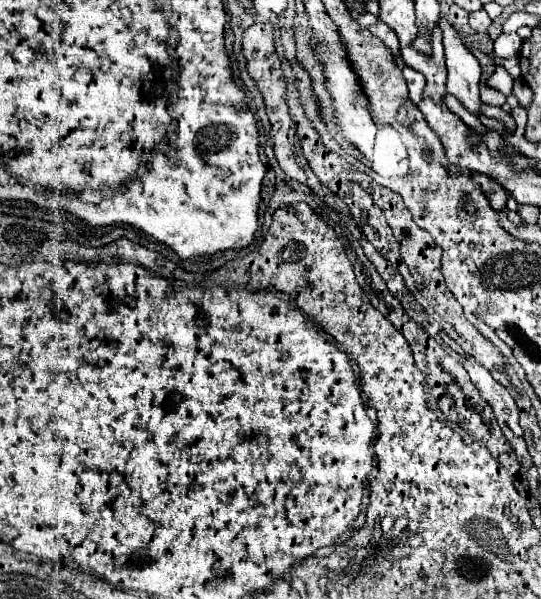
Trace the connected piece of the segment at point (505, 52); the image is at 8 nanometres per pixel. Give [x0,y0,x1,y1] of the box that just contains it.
[495,32,523,58]

